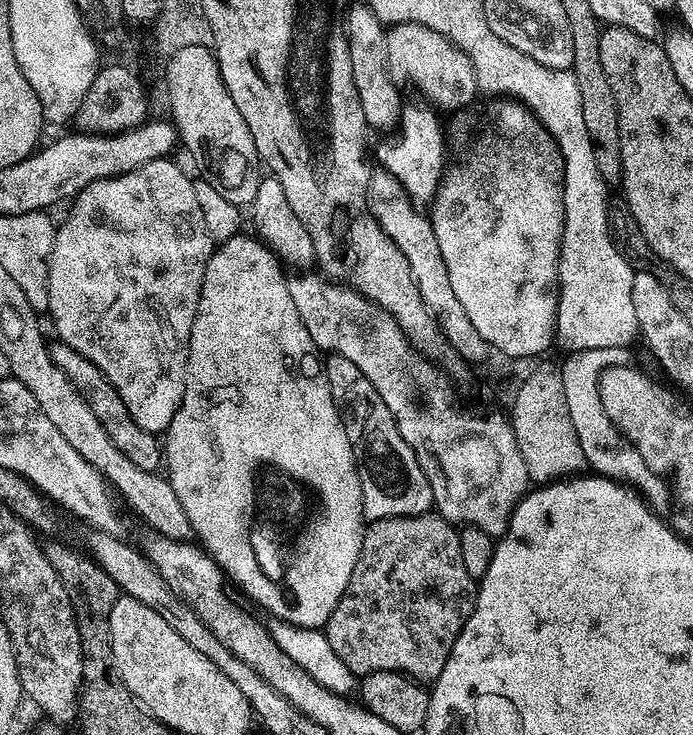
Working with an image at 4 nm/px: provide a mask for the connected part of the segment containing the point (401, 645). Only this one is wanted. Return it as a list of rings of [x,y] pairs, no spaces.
[[[432,510],[425,512],[423,516],[399,516],[398,518],[374,520],[364,529],[362,550],[358,554],[358,562],[354,562],[350,582],[346,586],[338,606],[334,606],[334,614],[330,614],[326,625],[326,635],[334,652],[338,654],[339,658],[342,658],[342,662],[357,678],[363,678],[375,672],[403,672],[421,682],[434,682],[442,674],[442,670],[450,658],[452,647],[462,630],[464,621],[470,618],[470,614],[474,610],[477,587],[477,581],[466,570],[466,562],[462,562],[460,533],[451,520],[445,520],[443,516]]]

